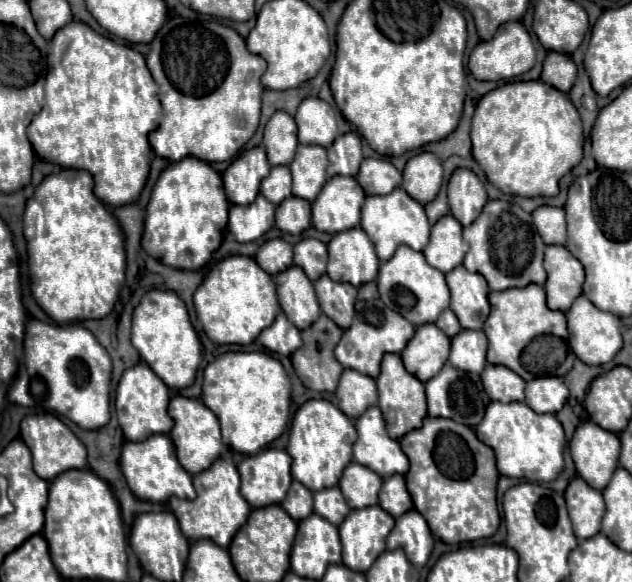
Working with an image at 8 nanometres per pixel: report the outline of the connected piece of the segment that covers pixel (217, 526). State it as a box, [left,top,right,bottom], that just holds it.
[170,461,250,547]

